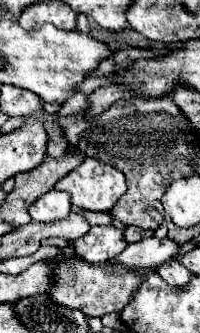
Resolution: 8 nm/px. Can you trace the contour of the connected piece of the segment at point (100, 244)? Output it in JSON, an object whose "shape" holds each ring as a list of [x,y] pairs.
{"shape":[[[92,226],[88,234],[74,240],[70,246],[86,262],[106,262],[112,256],[120,254],[128,242],[124,240],[122,230],[114,226]]]}

